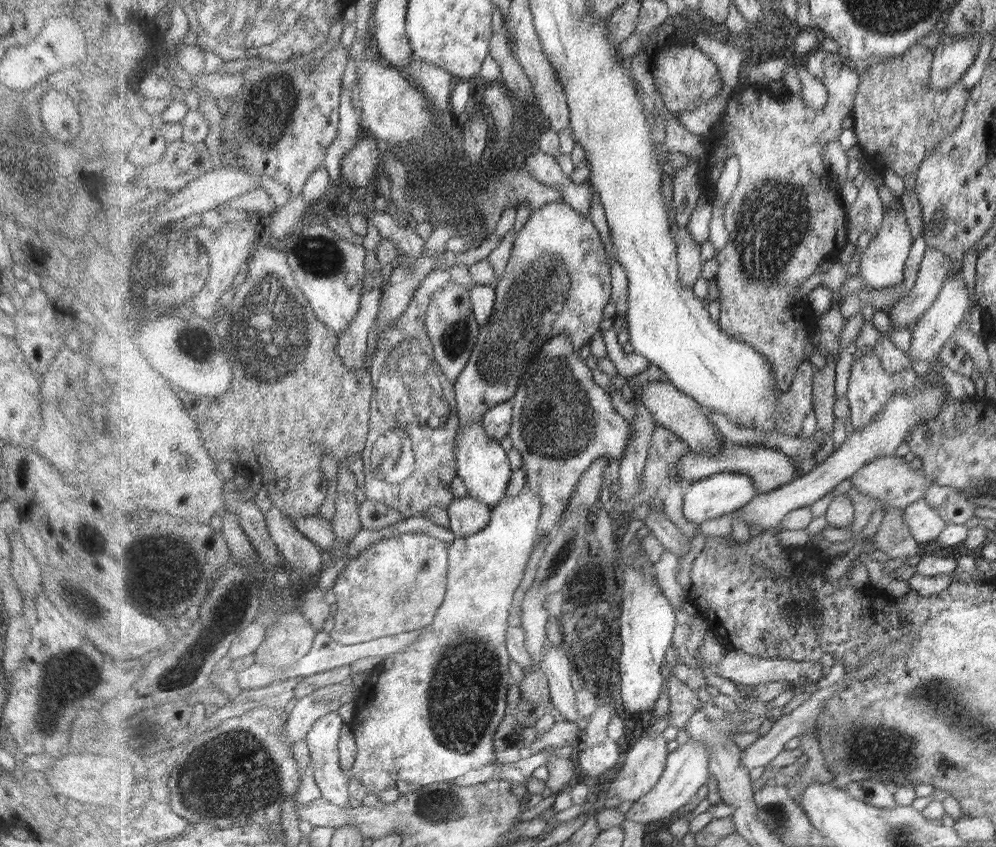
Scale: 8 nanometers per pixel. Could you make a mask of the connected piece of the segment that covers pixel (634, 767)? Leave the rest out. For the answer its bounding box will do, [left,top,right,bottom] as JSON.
[604,729,668,804]

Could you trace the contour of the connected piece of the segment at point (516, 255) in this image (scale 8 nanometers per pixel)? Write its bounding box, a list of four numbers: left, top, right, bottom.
[455,202,611,432]

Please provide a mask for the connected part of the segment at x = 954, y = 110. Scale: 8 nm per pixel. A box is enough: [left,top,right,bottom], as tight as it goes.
[851,45,970,178]

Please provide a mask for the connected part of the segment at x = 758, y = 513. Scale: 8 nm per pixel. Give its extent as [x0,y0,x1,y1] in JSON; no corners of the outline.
[738,384,947,548]

